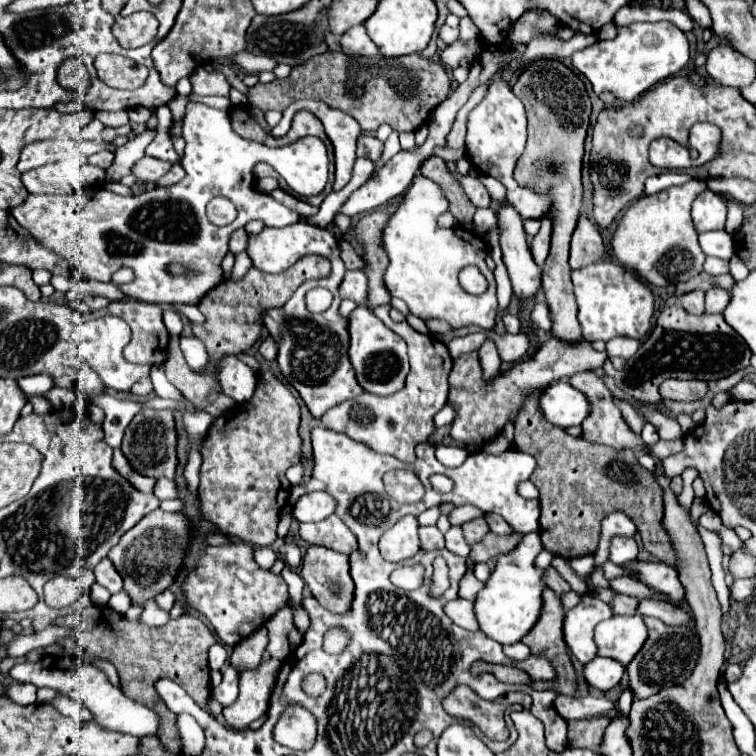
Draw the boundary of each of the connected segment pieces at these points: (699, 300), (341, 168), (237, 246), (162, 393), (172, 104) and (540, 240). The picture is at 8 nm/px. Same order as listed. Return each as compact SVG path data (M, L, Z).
M702 290L686 292L686 294L680 296L680 304L690 314L702 314L704 312L704 292Z
M302 100L302 102L294 102L284 110L282 120L278 122L278 126L272 128L272 134L276 138L284 136L290 130L290 122L294 118L296 112L300 110L308 110L312 112L324 126L326 136L330 138L332 146L334 146L334 156L336 156L336 180L334 180L334 190L340 190L348 184L350 180L350 172L352 172L352 164L356 160L356 138L360 136L360 126L358 122L342 112L342 110L334 110L324 102L318 100Z
M240 228L240 230L236 230L236 232L232 234L232 238L230 238L228 246L230 246L230 252L232 252L234 256L246 250L246 238L248 238L248 234L246 234L246 230L244 230L244 228Z
M156 366L152 368L152 384L154 384L154 392L160 396L160 398L172 398L172 400L184 400L184 396L166 380L164 376L164 368L162 366Z
M174 96L168 102L168 108L172 112L172 124L174 124L170 130L172 136L182 136L182 120L186 114L186 104L188 104L188 96Z
M548 216L540 218L542 222L542 228L540 232L534 236L532 244L530 244L530 250L532 250L532 256L536 260L536 264L544 264L546 256L548 256L548 250L550 250L550 238L552 238L552 222Z

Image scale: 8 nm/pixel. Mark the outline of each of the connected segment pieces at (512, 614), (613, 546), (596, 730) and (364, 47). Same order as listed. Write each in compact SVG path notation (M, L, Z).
M526 534L524 540L508 554L502 554L496 562L494 572L486 580L484 588L474 600L474 614L480 630L502 646L516 644L534 626L542 608L542 572L534 568L534 558L542 552L540 534Z
M614 536L610 540L610 560L614 564L624 564L628 560L638 558L638 546L634 538L628 536Z
M598 716L598 718L590 718L590 720L588 718L568 720L569 745L598 750L608 724L610 724L608 716Z
M354 26L346 34L342 34L340 36L340 46L342 46L342 50L352 50L352 54L356 54L356 56L374 56L374 54L378 54L378 48L368 38L364 26Z

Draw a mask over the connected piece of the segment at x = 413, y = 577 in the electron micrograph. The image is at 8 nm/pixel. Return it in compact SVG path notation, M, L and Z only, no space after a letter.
M400 566L390 574L390 580L394 586L404 590L416 590L422 582L422 566Z

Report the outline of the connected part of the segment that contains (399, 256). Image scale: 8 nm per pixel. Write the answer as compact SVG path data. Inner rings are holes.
M418 178L414 186L408 188L402 204L392 214L386 234L384 234L384 246L390 258L390 266L384 274L386 288L392 296L402 298L410 312L414 316L420 316L422 320L428 318L440 318L446 320L452 328L464 328L464 326L480 326L480 328L492 328L496 318L496 282L494 274L486 266L488 246L476 246L462 238L462 228L438 228L436 216L446 212L450 206L444 190L428 180ZM474 264L484 272L488 280L488 290L480 296L472 296L462 290L458 284L458 274L464 266Z

